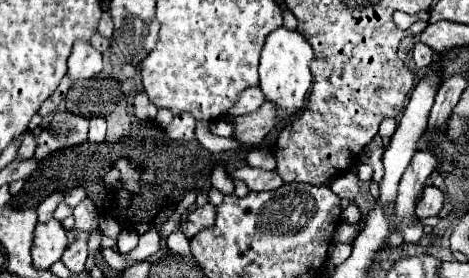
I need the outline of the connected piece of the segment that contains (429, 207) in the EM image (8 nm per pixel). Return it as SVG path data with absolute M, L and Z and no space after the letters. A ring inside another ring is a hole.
M429 185L423 189L423 197L419 201L419 217L425 219L425 217L431 217L431 215L439 215L439 211L443 209L443 203L445 203L445 195L441 189L437 189L435 185Z

